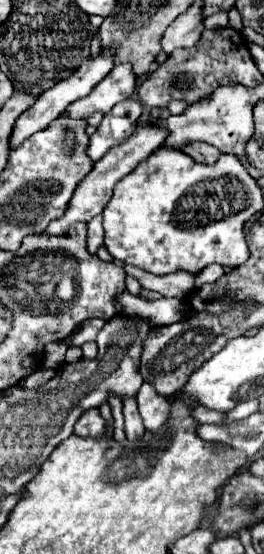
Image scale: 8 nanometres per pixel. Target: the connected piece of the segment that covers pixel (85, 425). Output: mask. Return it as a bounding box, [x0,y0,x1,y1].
[74,408,106,436]

